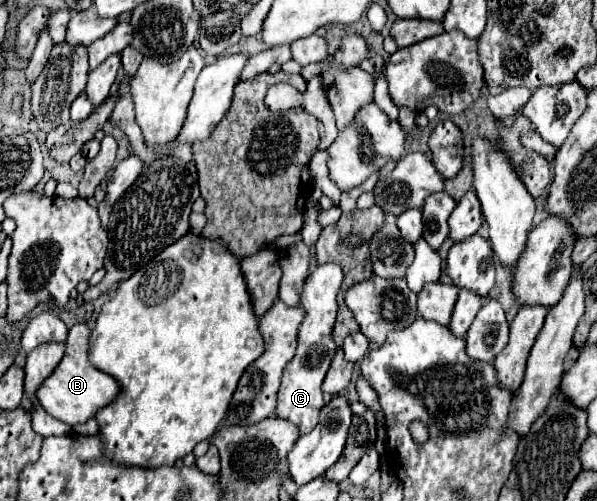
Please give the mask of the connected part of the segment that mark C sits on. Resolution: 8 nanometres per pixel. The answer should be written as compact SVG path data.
M321 264L317 270L309 274L305 282L305 294L301 296L301 306L305 308L305 320L299 328L299 346L295 358L287 364L279 388L279 404L275 416L293 422L301 434L315 428L319 420L319 410L325 404L321 396L323 378L337 354L337 344L333 340L333 326L337 318L337 294L343 282L341 266L337 264Z

